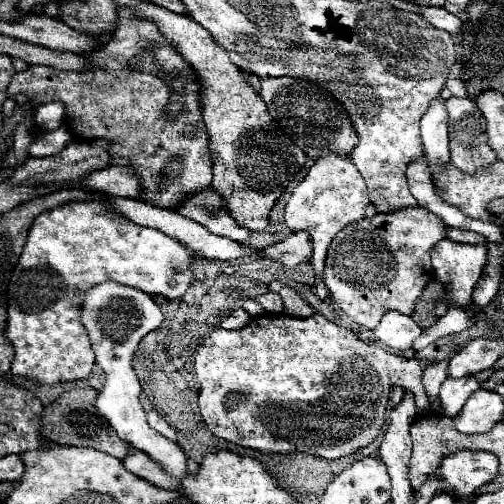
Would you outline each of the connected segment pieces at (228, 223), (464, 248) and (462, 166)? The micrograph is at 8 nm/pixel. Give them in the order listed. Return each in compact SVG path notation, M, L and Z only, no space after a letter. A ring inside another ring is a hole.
M204 188L200 192L186 196L186 200L182 200L176 212L202 224L204 228L216 232L218 236L226 236L236 242L242 242L250 236L248 228L236 224L236 220L222 202L222 196L214 188Z
M448 238L434 244L434 248L432 248L434 278L438 282L442 282L442 286L444 286L444 296L440 296L438 302L434 304L434 316L436 318L442 318L448 312L450 304L456 306L456 308L462 308L462 310L470 304L472 290L482 276L486 256L488 256L486 244L462 244L462 242L454 242L454 240L448 240Z
M450 98L446 100L446 112L448 112L448 136L450 136L450 154L452 154L452 164L464 172L474 176L480 168L488 168L492 166L498 156L494 154L494 150L488 146L488 136L486 136L486 120L480 112L480 108L476 106L476 102L466 100L466 98Z

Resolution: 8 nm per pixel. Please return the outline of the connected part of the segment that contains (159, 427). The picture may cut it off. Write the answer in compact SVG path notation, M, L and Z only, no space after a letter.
M158 412L148 414L148 424L150 424L158 434L162 434L164 438L168 438L168 440L172 440L172 442L178 442L178 436L176 436L174 428L172 428Z

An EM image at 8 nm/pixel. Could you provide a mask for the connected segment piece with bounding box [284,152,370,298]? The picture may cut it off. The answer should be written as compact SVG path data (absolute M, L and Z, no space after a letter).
M330 152L330 154L314 160L306 178L292 190L290 198L292 200L288 202L286 216L284 216L286 224L290 230L306 230L310 234L310 238L314 240L314 260L310 264L318 278L318 296L324 298L324 296L328 296L326 286L322 282L326 250L338 230L342 230L350 222L364 218L364 210L370 204L364 178L352 164L350 156Z

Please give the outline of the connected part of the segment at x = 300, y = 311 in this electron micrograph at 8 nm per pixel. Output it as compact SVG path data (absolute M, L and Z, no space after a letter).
M284 288L280 290L280 296L282 296L282 302L284 302L284 312L288 316L310 316L310 314L316 314L316 310L298 296L298 292L290 290L290 288Z

